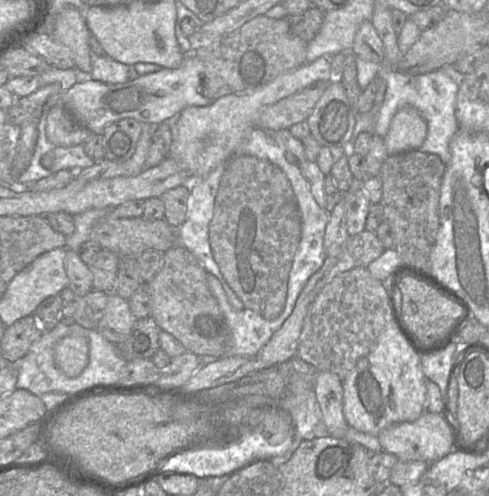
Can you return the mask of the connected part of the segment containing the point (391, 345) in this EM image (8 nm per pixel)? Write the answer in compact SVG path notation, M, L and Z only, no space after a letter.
M392 318L377 337L370 352L360 359L352 371L343 379L343 413L350 427L370 435L378 436L379 432L394 424L411 422L426 411L426 381L421 356L406 342L400 328Z

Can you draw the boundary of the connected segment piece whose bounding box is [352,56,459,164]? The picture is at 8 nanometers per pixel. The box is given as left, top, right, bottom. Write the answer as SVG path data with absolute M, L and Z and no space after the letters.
M356 56L356 77L360 88L365 89L375 78L385 82L384 98L376 114L368 112L356 115L356 124L352 134L353 140L363 132L384 137L389 129L390 122L395 113L404 107L415 108L427 124L427 135L422 145L416 149L422 152L436 154L447 164L451 158L449 143L459 131L459 124L455 117L456 96L459 85L456 84L442 70L433 71L422 75L411 75L398 71L386 64L366 61Z

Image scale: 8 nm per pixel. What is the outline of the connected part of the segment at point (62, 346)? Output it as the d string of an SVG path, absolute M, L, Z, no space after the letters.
M82 336L60 339L54 347L54 359L56 365L67 377L77 377L89 361L88 340Z

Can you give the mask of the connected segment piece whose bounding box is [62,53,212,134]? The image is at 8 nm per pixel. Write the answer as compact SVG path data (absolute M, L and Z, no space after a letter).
M188 53L177 68L162 68L157 72L140 75L125 83L107 84L94 80L77 82L63 92L62 103L78 123L94 134L102 134L108 124L124 118L133 118L141 124L160 124L179 114L188 106L208 106L212 102L201 92L203 78L203 63L194 53Z

